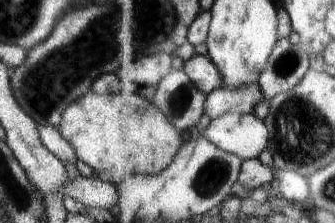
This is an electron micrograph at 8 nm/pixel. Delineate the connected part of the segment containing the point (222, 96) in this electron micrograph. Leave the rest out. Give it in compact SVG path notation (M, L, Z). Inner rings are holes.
M252 84L240 90L219 88L208 95L206 114L212 120L232 113L254 114L255 105L263 98L266 97L260 84Z

